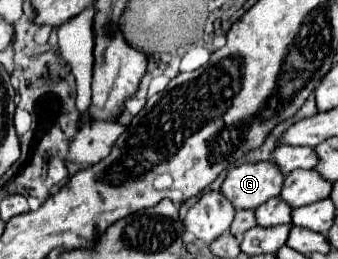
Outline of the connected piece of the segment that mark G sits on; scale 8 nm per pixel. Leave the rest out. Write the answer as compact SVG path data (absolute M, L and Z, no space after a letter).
M273 161L239 163L227 171L223 181L223 195L235 209L257 209L271 197L279 195L285 173Z

